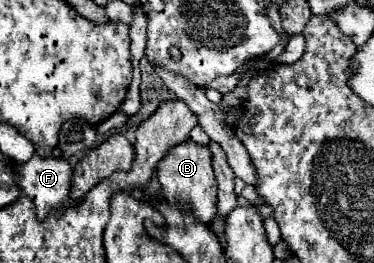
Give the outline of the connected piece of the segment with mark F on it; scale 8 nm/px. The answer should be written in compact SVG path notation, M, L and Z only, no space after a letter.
M34 154L32 160L16 164L16 184L34 202L38 220L44 220L52 208L74 204L68 196L70 178L72 168L64 158L40 158Z

